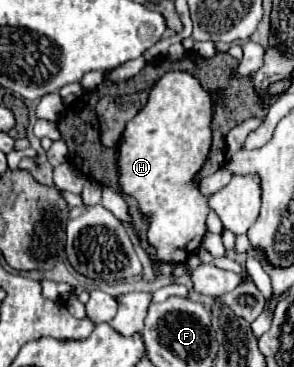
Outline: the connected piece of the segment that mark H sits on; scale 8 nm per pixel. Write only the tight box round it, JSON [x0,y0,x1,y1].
[118,70,212,264]

